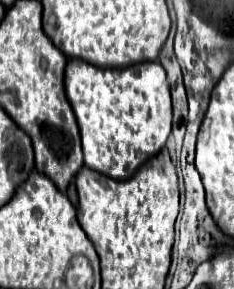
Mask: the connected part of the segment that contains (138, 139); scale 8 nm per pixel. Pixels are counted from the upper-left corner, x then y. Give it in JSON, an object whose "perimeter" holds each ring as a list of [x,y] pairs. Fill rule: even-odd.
{"perimeter":[[[69,59],[67,69],[65,69],[65,91],[81,129],[85,165],[113,179],[131,177],[139,165],[143,165],[149,157],[153,157],[153,153],[159,153],[163,149],[171,133],[169,83],[167,83],[165,69],[155,61],[139,63],[127,69],[103,69],[83,59]]]}

